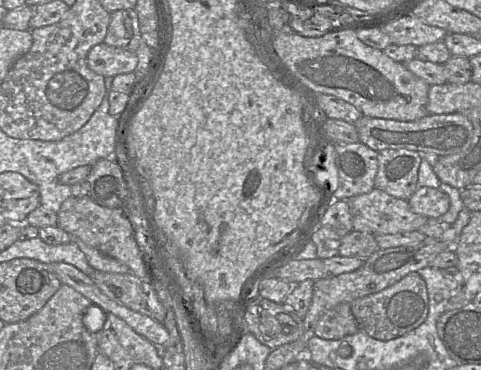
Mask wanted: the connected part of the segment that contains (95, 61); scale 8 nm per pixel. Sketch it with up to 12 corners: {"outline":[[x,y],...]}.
{"outline":[[103,42],[89,50],[87,64],[104,78],[134,72],[136,52]]}

